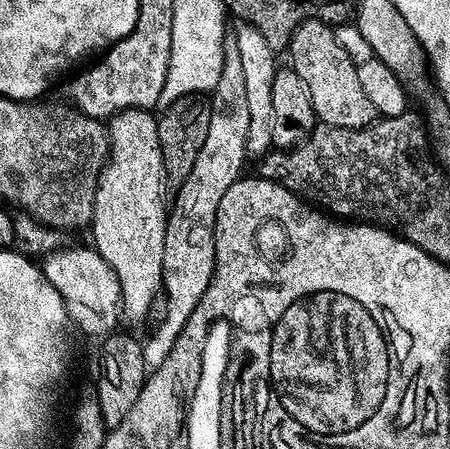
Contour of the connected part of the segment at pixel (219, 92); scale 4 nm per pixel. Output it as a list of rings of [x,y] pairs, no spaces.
[[[234,32],[225,33],[219,80],[211,91],[209,104],[211,114],[206,140],[198,152],[192,171],[177,187],[178,194],[168,212],[166,234],[163,236],[161,280],[167,292],[167,312],[161,323],[153,327],[150,338],[141,345],[142,361],[150,370],[164,364],[170,350],[176,345],[178,334],[185,328],[194,307],[212,282],[216,265],[213,231],[216,228],[218,204],[226,190],[240,178],[244,160],[248,158],[250,106],[247,105],[246,78],[243,76],[242,58],[239,57],[238,40]]]

